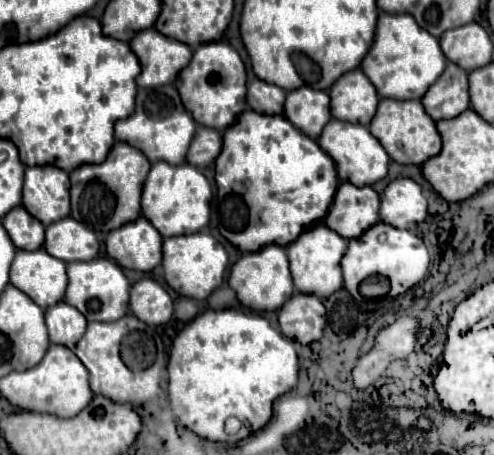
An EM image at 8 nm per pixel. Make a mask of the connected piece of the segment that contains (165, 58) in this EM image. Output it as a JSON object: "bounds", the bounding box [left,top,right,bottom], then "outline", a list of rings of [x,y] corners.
{"bounds":[129,29,193,87],"outline":[[[157,29],[137,33],[129,45],[141,61],[141,75],[137,77],[139,87],[161,87],[173,83],[177,73],[189,65],[193,57],[187,45],[157,33]]]}

